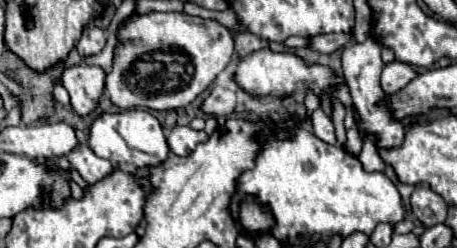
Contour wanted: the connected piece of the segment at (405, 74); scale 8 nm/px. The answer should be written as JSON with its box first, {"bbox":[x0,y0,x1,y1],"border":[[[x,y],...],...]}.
{"bbox":[380,61,418,93],"border":[[[392,61],[388,65],[384,65],[382,69],[382,77],[380,77],[380,87],[384,93],[394,93],[398,89],[402,89],[408,81],[412,81],[418,73],[400,61]]]}

